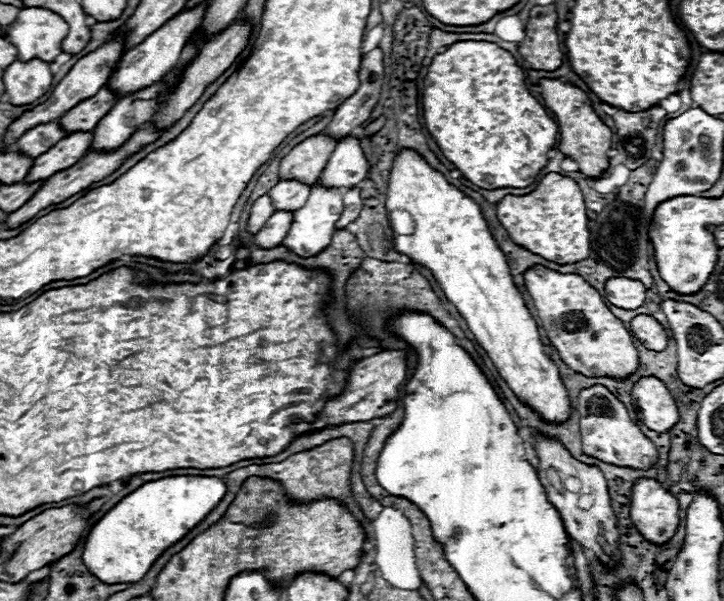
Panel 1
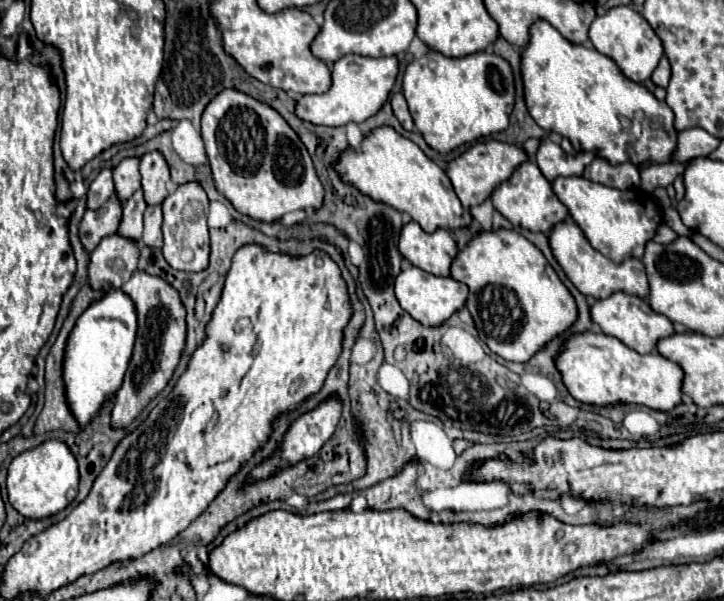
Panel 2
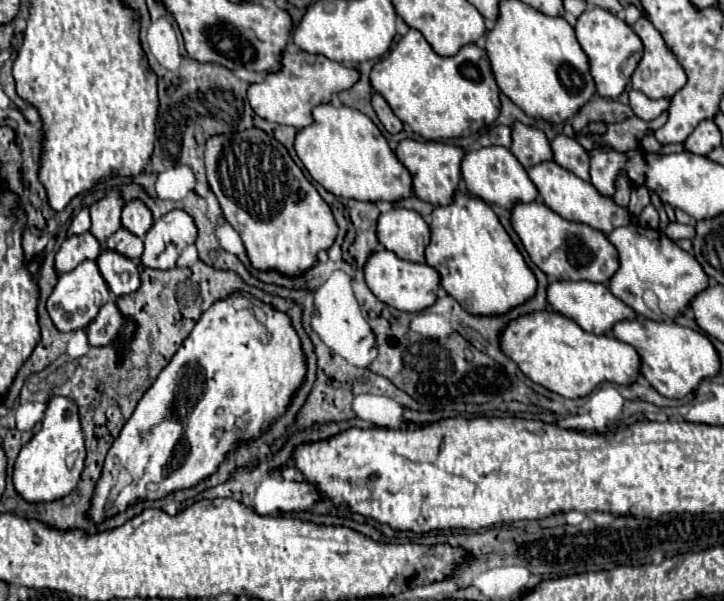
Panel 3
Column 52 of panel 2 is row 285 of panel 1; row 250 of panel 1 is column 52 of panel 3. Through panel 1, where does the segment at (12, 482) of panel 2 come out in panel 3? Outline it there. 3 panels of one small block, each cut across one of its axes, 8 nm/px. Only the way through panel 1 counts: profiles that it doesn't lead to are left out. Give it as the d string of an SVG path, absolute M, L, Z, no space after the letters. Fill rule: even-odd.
M54 396L48 404L48 410L42 420L42 428L32 436L32 440L22 446L22 452L14 464L14 488L26 502L52 502L68 496L72 488L76 488L80 480L80 472L84 466L84 434L78 420L78 408L74 402L66 400L64 396ZM78 452L78 462L70 470L66 466L66 456Z

